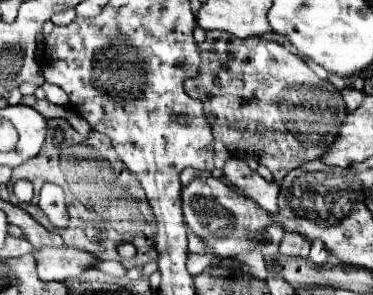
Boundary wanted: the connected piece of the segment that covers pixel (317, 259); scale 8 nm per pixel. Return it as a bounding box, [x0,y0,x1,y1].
[309,239,329,265]

